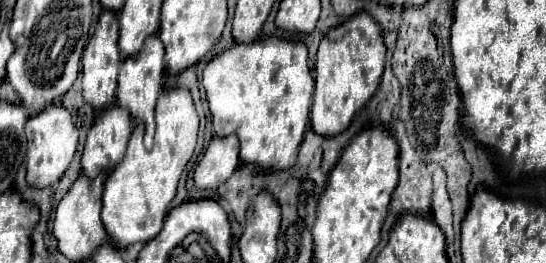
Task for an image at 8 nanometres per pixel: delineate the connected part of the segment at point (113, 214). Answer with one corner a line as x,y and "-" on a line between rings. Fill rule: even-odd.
165,90
157,100
157,130
151,148
143,144
143,124
133,128
123,160
113,168
103,188
101,220
115,244
135,244
153,240
167,216
169,202
175,198
181,172
185,170
197,142
199,116
189,90

